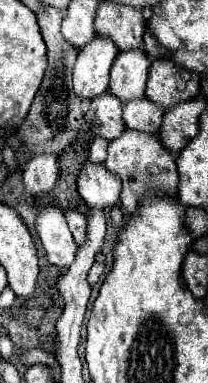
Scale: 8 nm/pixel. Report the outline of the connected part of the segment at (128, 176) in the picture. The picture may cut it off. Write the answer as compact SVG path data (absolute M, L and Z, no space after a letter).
M126 128L122 132L122 136L118 136L116 140L112 140L108 144L108 158L106 158L104 166L110 168L110 172L114 172L116 176L122 178L120 202L126 208L126 212L134 212L138 208L138 202L148 188L164 192L164 194L176 194L176 186L178 186L176 162L170 156L170 152L162 146L162 142L156 134Z

